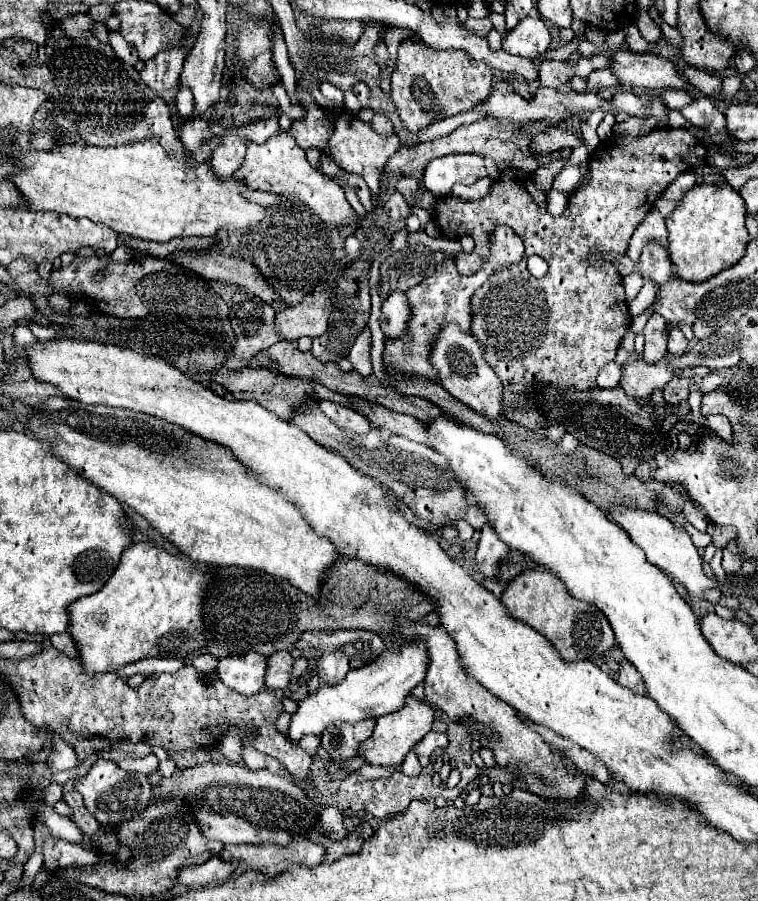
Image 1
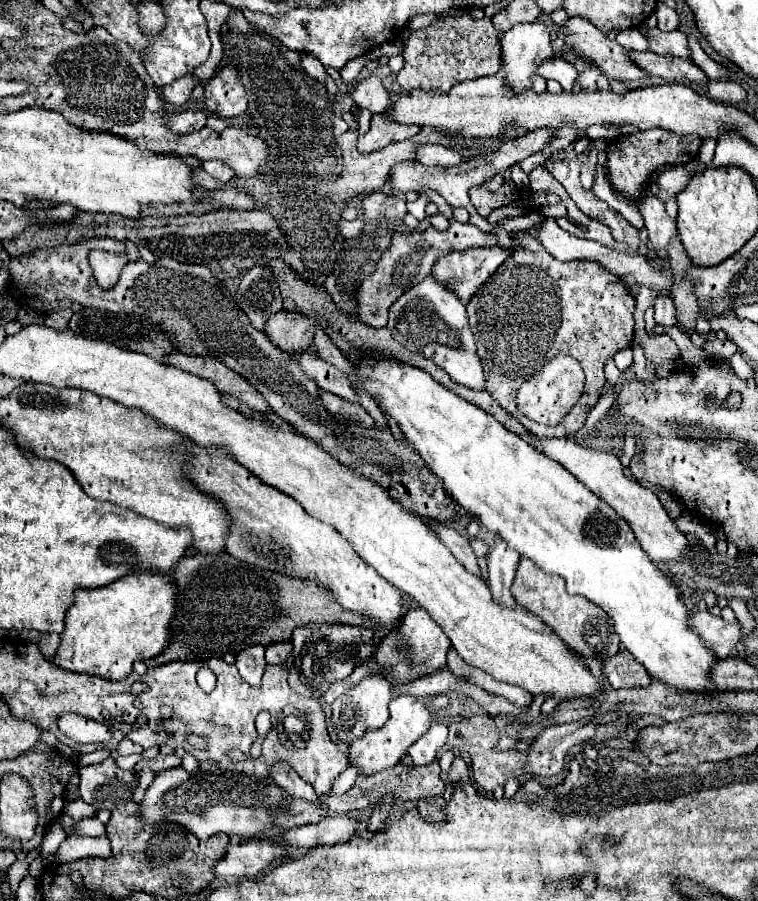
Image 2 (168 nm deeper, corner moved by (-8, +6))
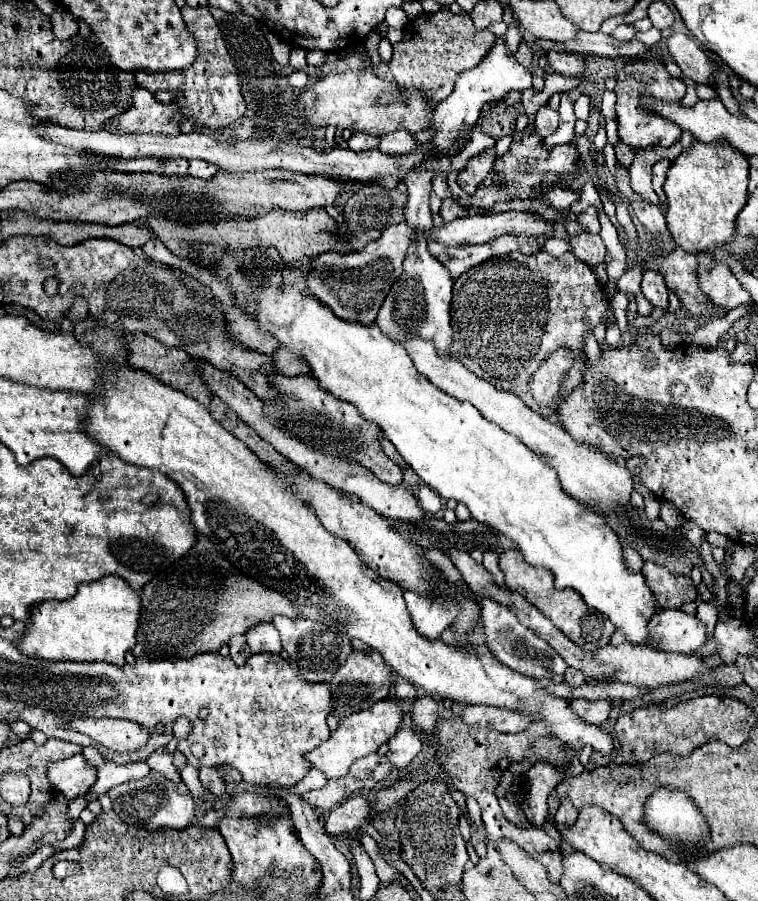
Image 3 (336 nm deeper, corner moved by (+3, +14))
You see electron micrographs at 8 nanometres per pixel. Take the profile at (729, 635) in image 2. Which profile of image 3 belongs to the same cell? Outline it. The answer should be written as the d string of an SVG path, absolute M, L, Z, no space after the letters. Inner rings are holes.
M661 610L649 620L649 632L661 636L661 650L665 652L695 652L707 640L705 624L683 610Z

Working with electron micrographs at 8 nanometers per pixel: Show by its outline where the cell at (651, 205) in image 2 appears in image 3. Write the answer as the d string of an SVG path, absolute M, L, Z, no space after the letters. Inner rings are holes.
M673 144L669 148L643 148L637 150L637 156L629 168L629 176L631 176L631 188L649 204L659 204L659 196L655 194L655 190L651 188L651 166L661 160L661 158L669 158L669 154L679 156L681 154L681 144Z

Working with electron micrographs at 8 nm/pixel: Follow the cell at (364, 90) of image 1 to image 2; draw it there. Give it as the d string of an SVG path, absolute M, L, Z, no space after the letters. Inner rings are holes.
M360 56L360 58L354 58L354 60L350 60L344 68L340 68L338 72L340 72L340 76L342 76L342 80L346 82L346 84L354 84L356 80L358 80L358 72L362 70L362 66L364 66L366 62L364 62L364 58Z

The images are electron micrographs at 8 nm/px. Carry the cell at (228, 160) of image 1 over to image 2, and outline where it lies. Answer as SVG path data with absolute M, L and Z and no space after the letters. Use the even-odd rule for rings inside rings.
M208 160L208 162L202 164L202 168L204 168L216 182L222 182L222 184L226 184L230 178L234 178L232 168L228 168L226 164L222 164L220 160Z

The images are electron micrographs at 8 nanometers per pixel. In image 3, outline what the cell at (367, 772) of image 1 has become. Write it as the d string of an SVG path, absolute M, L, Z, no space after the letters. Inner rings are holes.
M312 768L303 782L299 782L297 786L293 786L293 792L305 794L305 792L309 792L309 790L313 790L313 788L323 788L327 782L329 782L329 778L327 778L323 772Z

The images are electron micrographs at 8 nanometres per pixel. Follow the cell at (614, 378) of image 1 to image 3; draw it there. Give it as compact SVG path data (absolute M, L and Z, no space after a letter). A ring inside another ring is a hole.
M609 324L609 326L607 326L605 346L607 346L607 348L619 348L619 342L621 342L621 336L619 336L619 328L617 328L617 324Z

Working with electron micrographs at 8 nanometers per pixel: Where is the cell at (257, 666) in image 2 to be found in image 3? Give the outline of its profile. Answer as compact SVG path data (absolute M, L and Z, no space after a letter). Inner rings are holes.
M233 636L229 640L229 648L231 648L231 658L237 666L243 666L247 662L247 658L251 656L251 650L247 646L247 638L245 636Z

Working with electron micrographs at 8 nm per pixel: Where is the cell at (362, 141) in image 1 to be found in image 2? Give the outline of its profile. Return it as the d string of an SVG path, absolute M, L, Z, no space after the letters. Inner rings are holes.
M374 114L370 130L360 136L358 150L360 150L360 152L374 152L374 150L384 148L386 144L400 142L400 140L408 140L408 138L416 136L420 130L422 130L422 128L418 128L418 126L392 124L392 122L388 122L382 114Z

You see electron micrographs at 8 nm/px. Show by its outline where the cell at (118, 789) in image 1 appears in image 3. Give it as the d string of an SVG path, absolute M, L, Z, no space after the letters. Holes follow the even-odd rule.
M83 754L49 764L47 774L53 782L53 788L63 792L69 800L87 794L89 788L97 782L97 768L91 766Z

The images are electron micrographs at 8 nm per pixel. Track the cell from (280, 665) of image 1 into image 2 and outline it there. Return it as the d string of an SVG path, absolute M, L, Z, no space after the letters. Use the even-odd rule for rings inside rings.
M290 642L268 644L266 646L266 662L268 664L282 664L290 652L292 652L292 644Z

